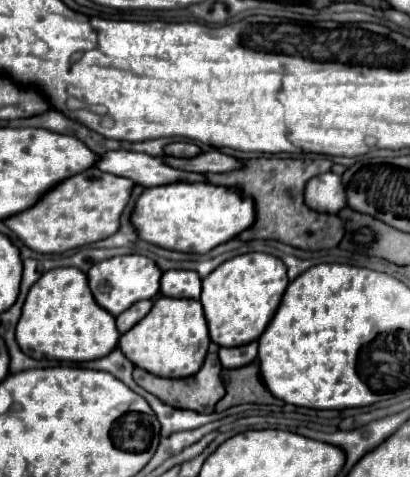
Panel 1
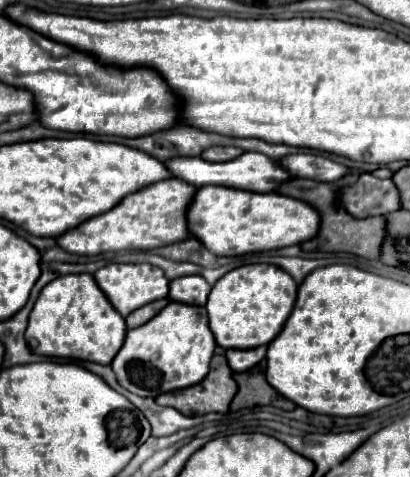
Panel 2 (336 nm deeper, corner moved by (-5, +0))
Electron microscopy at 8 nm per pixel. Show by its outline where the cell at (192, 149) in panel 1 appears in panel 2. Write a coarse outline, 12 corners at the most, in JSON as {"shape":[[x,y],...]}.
{"shape":[[210,147],[204,161],[230,161],[242,155],[238,147]]}

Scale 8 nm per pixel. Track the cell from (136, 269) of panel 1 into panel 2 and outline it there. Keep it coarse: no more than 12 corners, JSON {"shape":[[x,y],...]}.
{"shape":[[110,263],[94,279],[122,317],[168,297],[160,267]]}

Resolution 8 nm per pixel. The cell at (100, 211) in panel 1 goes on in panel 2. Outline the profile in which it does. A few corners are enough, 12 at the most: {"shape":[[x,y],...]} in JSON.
{"shape":[[162,179],[56,237],[76,255],[188,237],[194,187]]}

